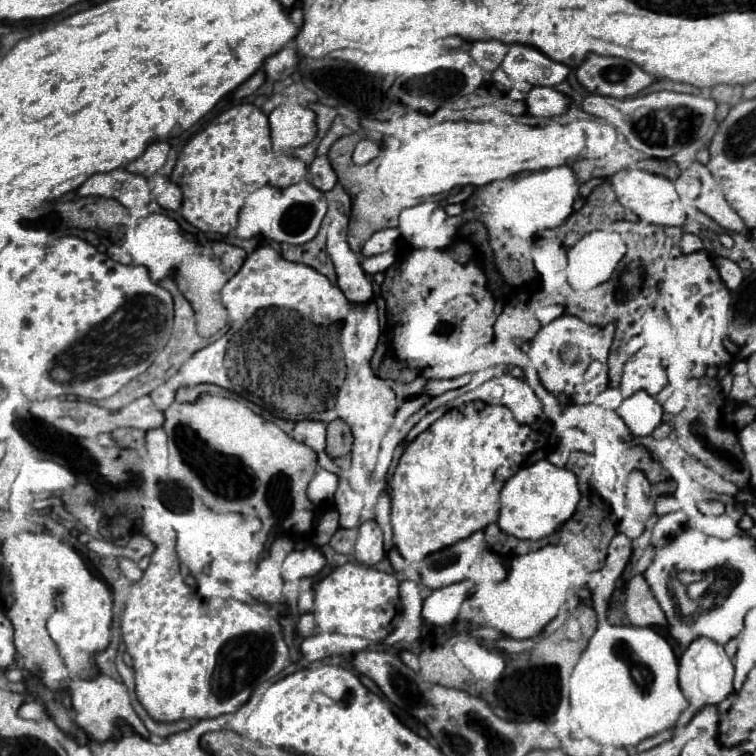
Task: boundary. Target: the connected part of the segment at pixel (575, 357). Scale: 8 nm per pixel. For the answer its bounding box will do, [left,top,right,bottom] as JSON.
[527,314,613,404]

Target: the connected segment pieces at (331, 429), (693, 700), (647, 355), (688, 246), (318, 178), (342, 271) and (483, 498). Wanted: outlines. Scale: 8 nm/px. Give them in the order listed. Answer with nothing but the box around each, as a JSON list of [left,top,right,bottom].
[[327,420,353,458],[675,638,735,728],[619,348,667,398],[681,234,703,254],[307,156,337,192],[327,230,373,304],[391,400,541,562]]

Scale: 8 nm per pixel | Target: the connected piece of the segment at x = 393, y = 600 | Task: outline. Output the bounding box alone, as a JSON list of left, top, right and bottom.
[315,562,399,640]

